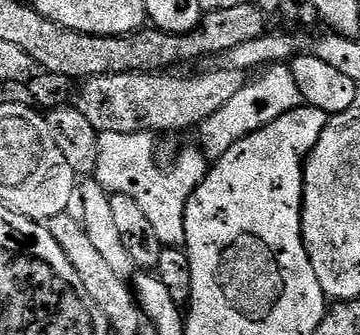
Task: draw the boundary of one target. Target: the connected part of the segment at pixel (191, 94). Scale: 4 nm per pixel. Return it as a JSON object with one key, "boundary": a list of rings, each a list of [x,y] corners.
{"boundary":[[[218,66],[218,71],[209,71],[206,75],[197,75],[194,79],[180,79],[177,73],[146,73],[144,71],[124,71],[118,75],[95,75],[84,80],[81,91],[81,101],[77,103],[78,110],[91,121],[91,125],[99,133],[158,133],[157,131],[185,131],[188,127],[200,128],[205,119],[234,100],[235,95],[247,84],[246,72],[230,67]]]}

